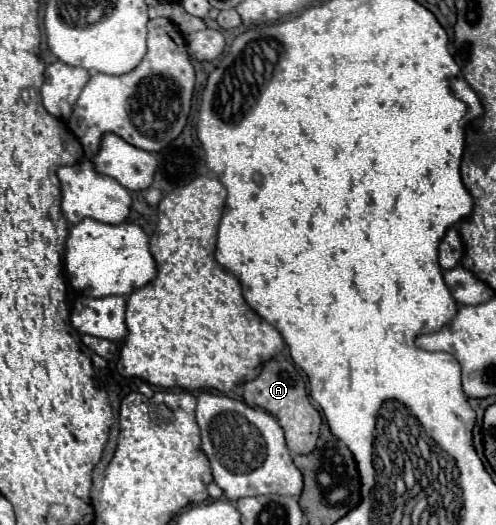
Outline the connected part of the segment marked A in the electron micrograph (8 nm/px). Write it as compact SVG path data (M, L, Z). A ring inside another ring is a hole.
M273 358L269 360L261 374L245 384L245 402L251 408L263 408L271 412L277 420L279 426L285 432L285 440L291 452L295 454L309 454L315 448L315 442L319 438L319 428L321 428L321 414L311 406L305 390L305 382L299 374L299 370L285 358Z

